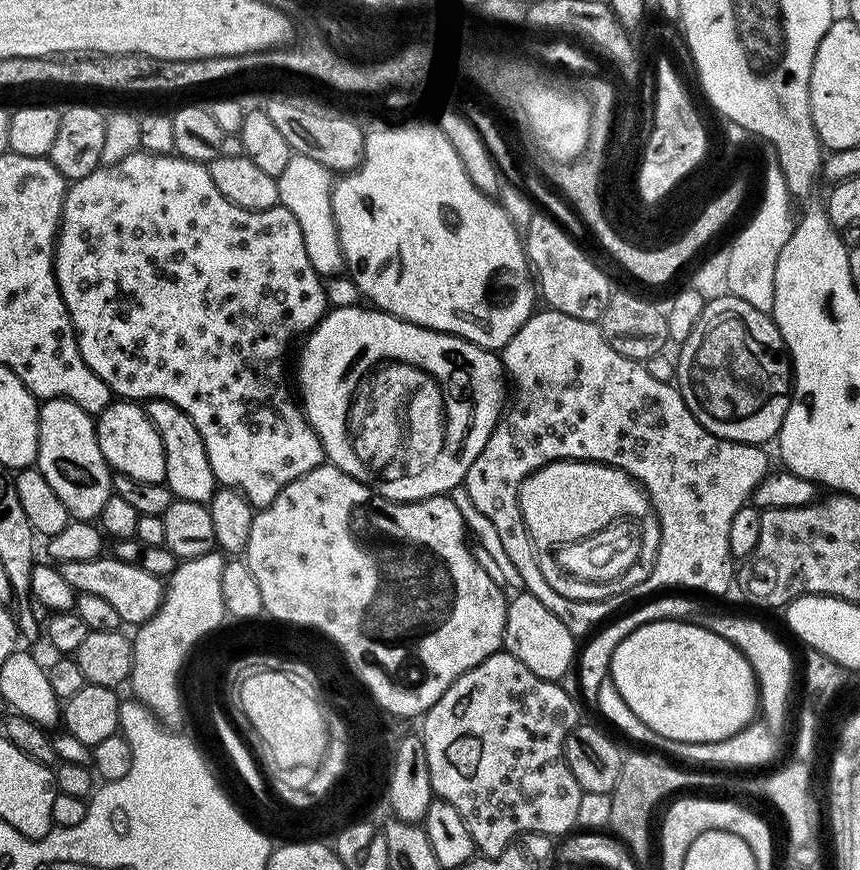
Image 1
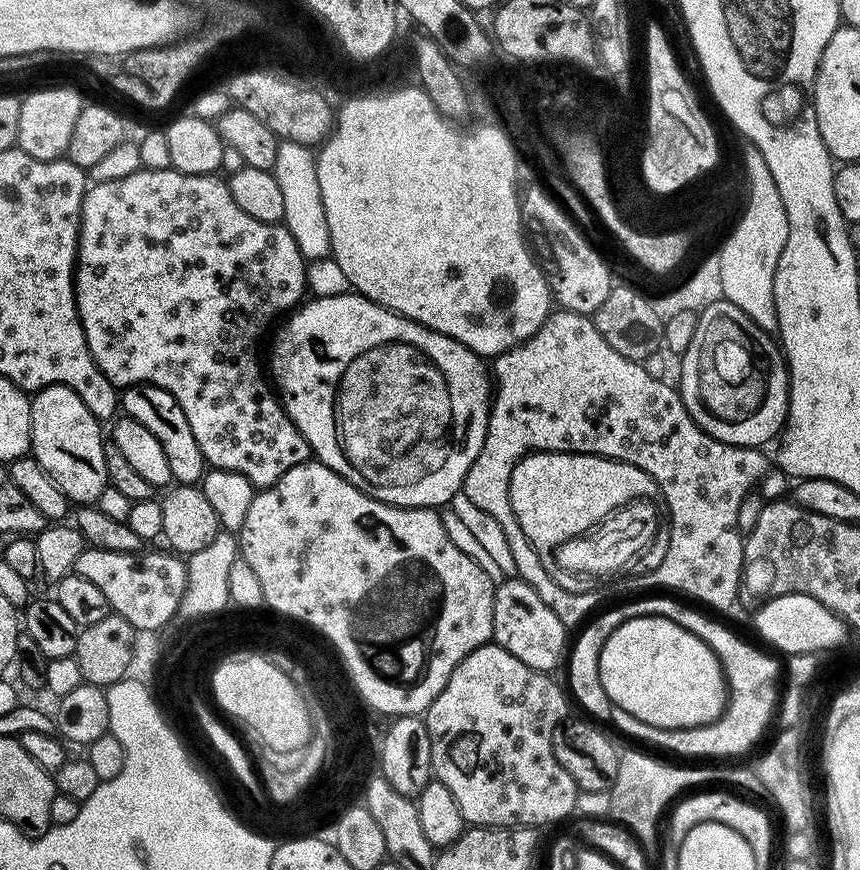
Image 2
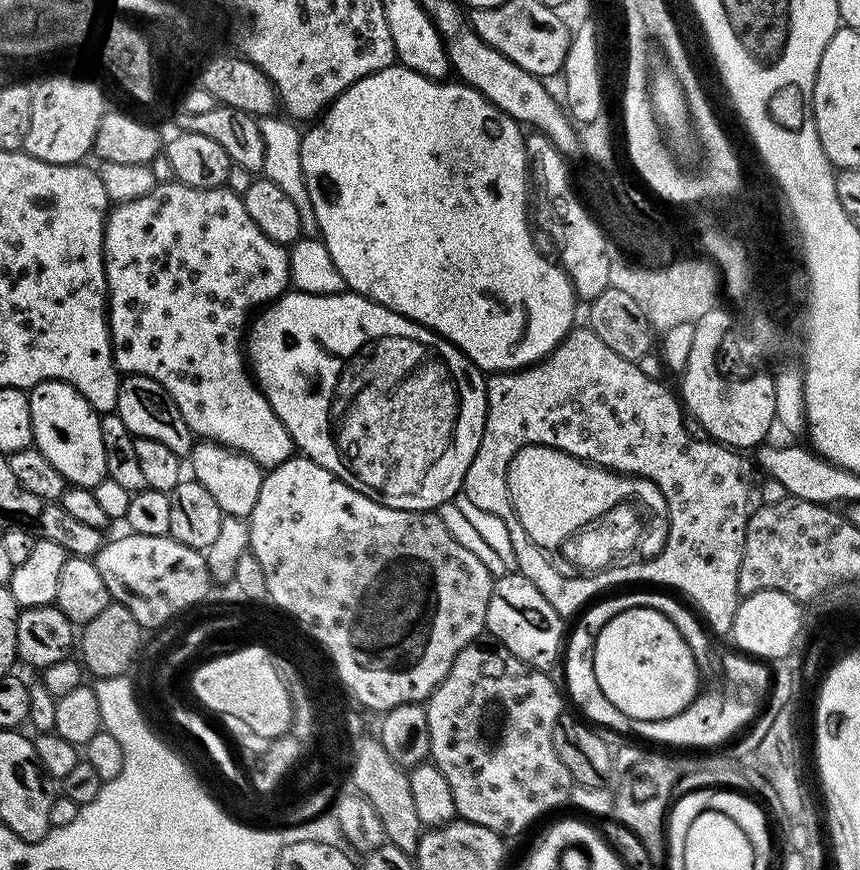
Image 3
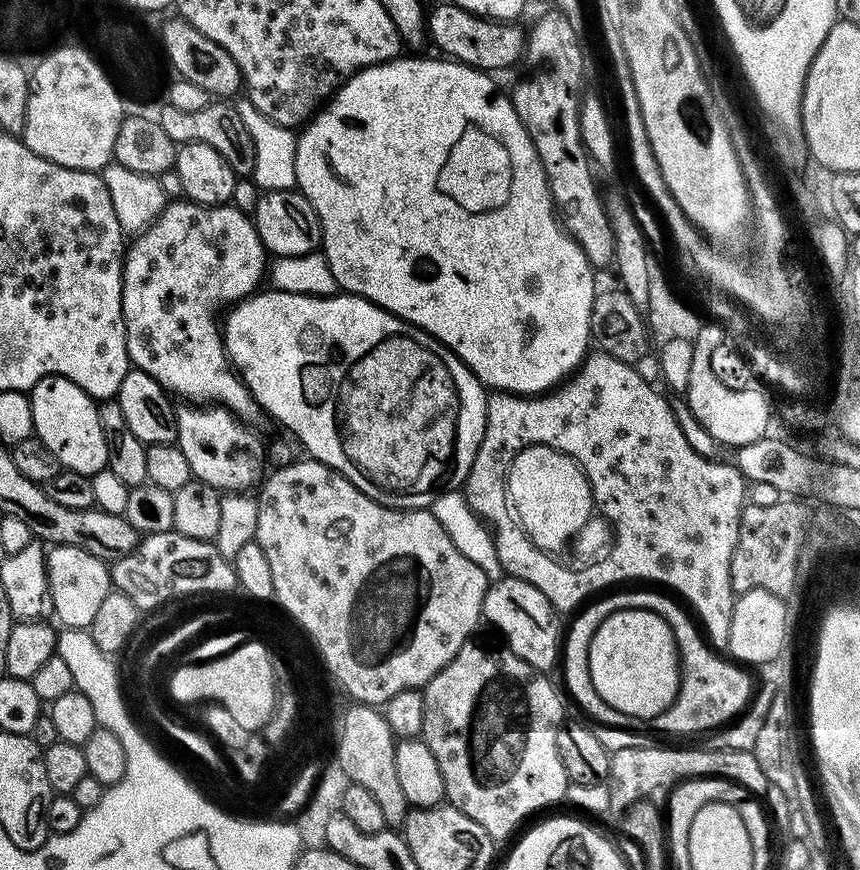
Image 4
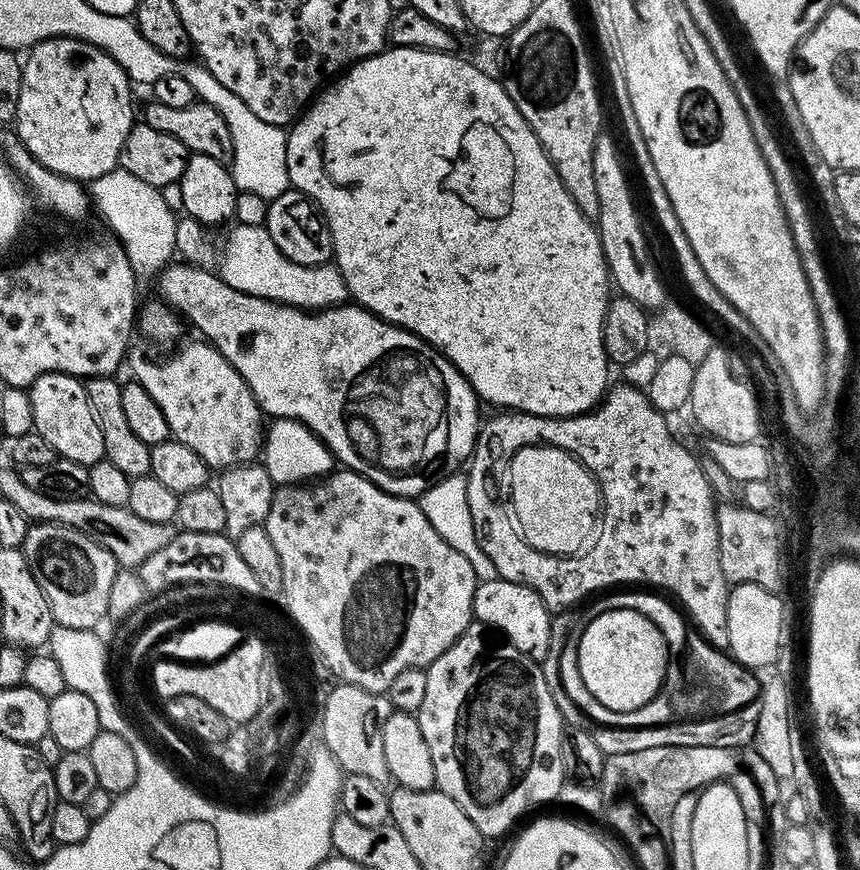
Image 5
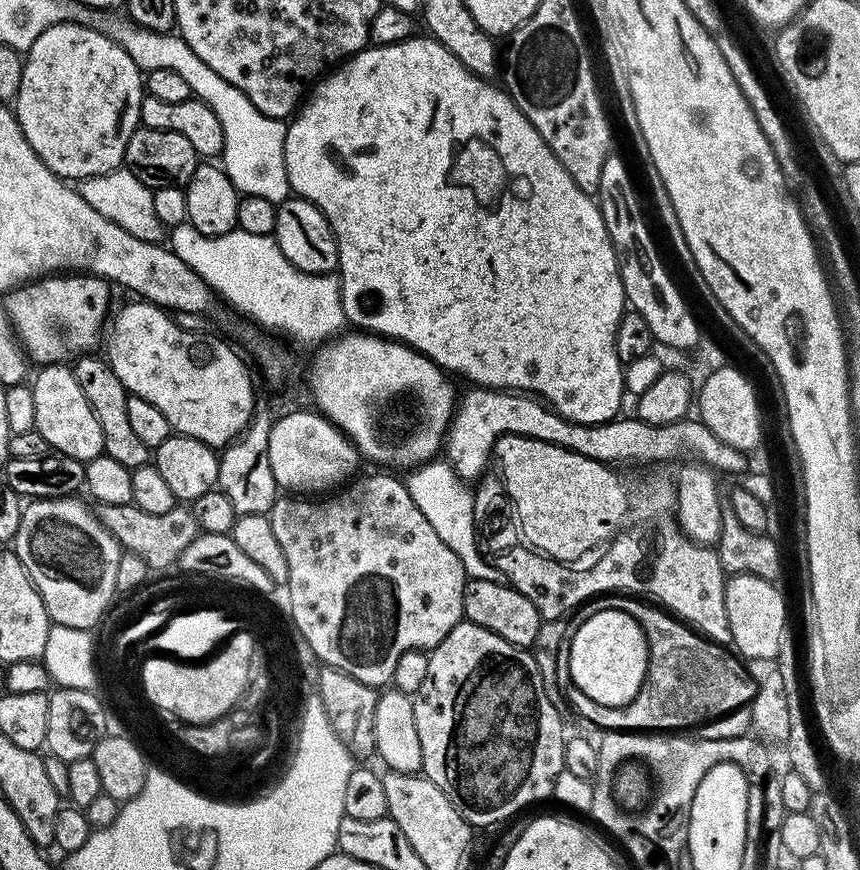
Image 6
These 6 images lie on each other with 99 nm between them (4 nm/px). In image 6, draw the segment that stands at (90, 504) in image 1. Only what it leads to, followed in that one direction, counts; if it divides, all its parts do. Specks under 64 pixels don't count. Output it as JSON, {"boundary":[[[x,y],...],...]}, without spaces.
{"boundary":[[[64,362],[46,364],[37,372],[40,373],[37,376],[35,373],[30,380],[36,432],[46,438],[53,453],[85,462],[98,458],[104,450],[102,429],[98,427],[98,418],[94,418],[94,410],[90,410],[90,402],[86,402],[86,394],[78,387],[71,367]]]}

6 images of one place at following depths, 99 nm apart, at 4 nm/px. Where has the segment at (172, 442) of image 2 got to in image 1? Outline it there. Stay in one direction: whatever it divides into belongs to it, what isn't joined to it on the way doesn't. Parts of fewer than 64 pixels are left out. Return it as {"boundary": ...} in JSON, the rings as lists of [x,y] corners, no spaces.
{"boundary":[[[165,400],[147,401],[146,411],[150,422],[158,430],[162,438],[162,446],[166,454],[166,474],[164,483],[171,490],[173,497],[186,502],[207,504],[218,487],[214,478],[214,470],[210,470],[210,458],[206,458],[206,446],[202,442],[202,434],[198,434],[198,426],[190,422],[190,418],[174,402]]]}

